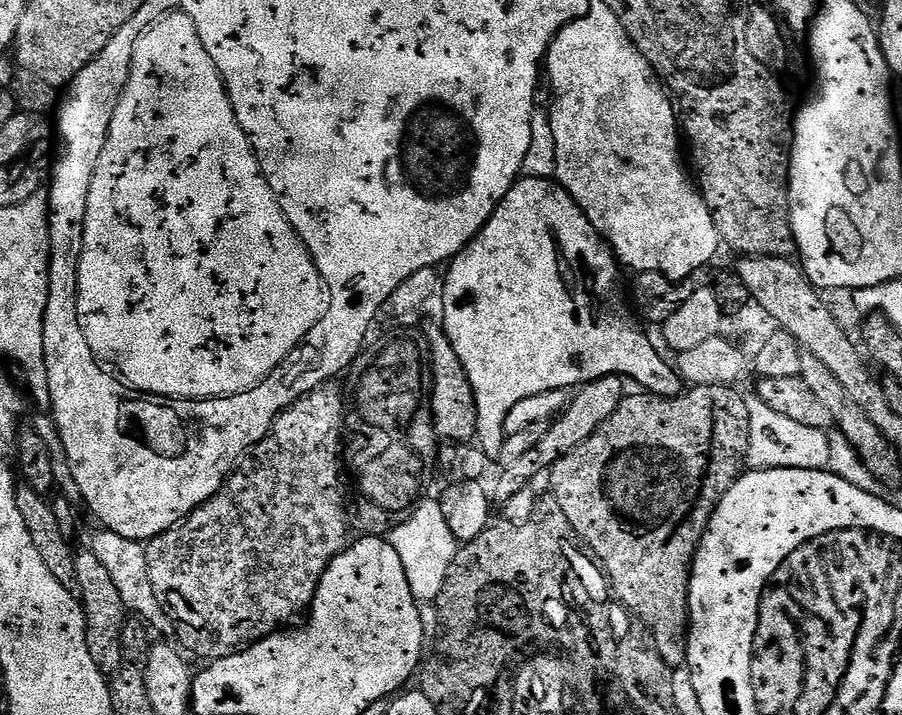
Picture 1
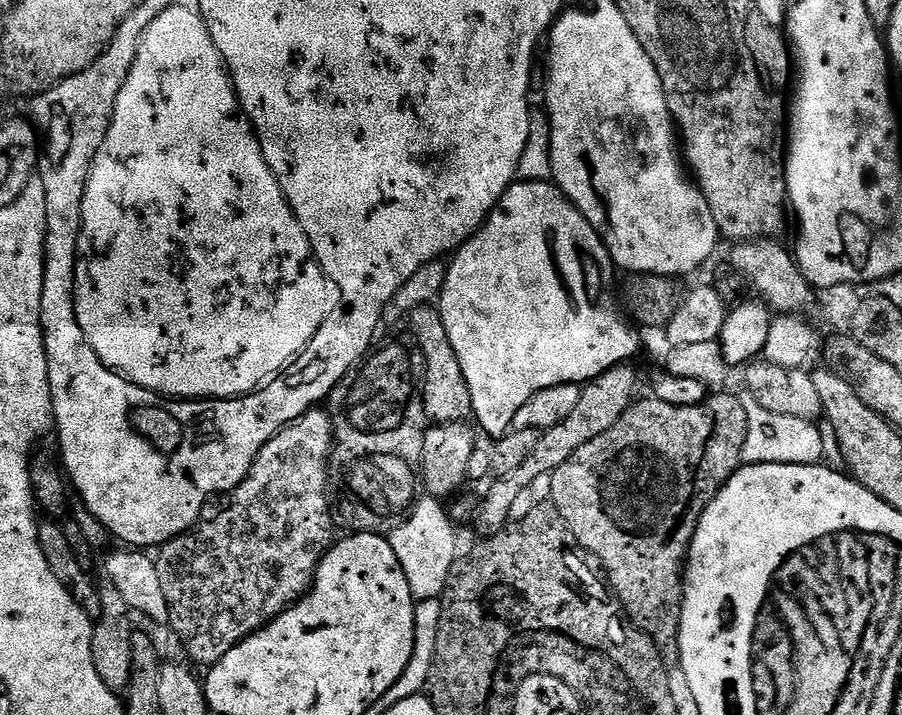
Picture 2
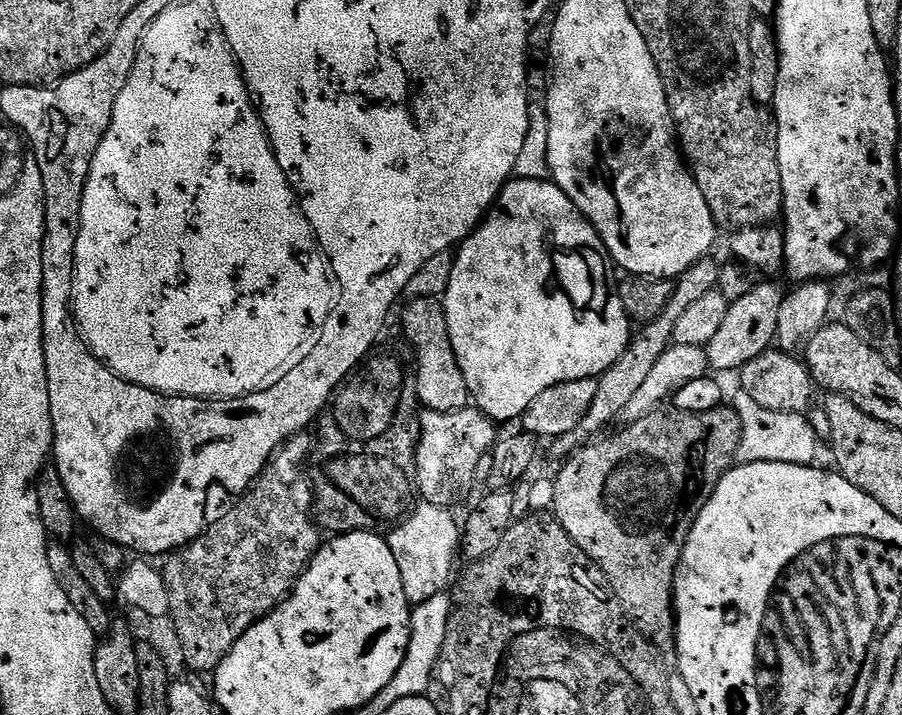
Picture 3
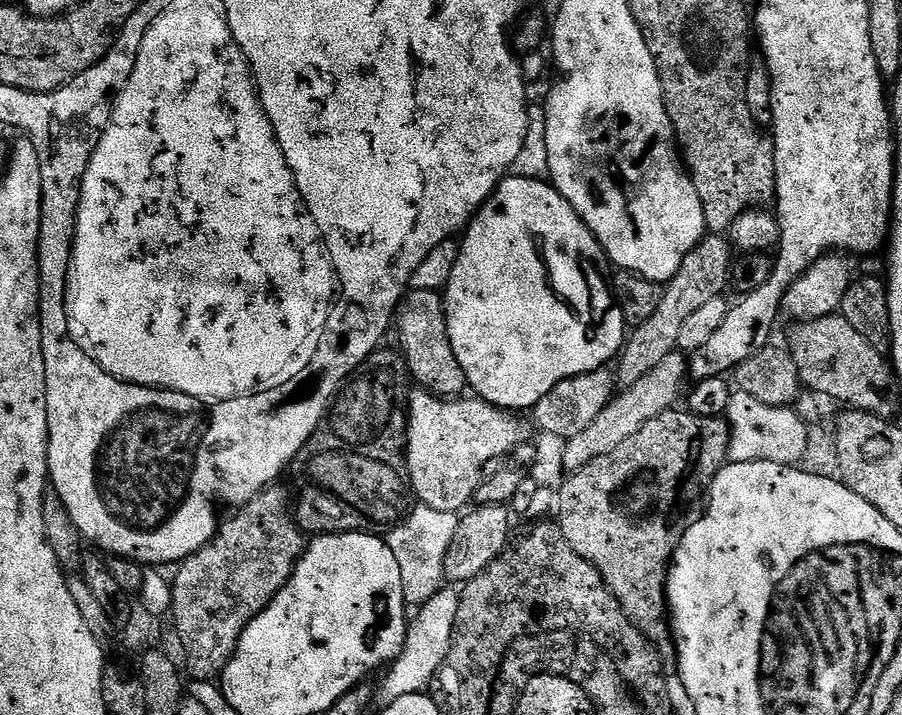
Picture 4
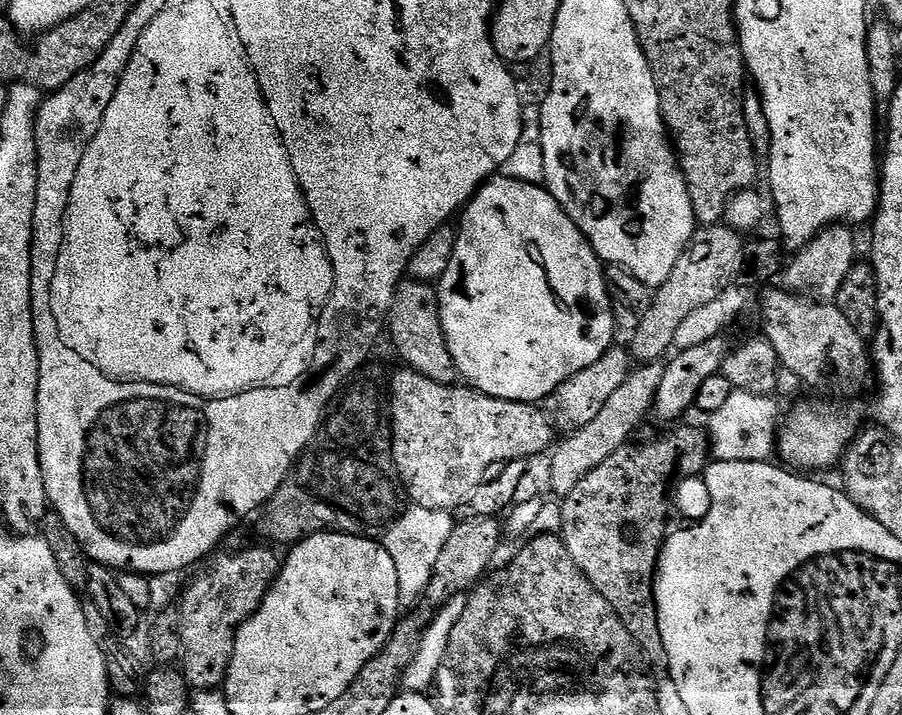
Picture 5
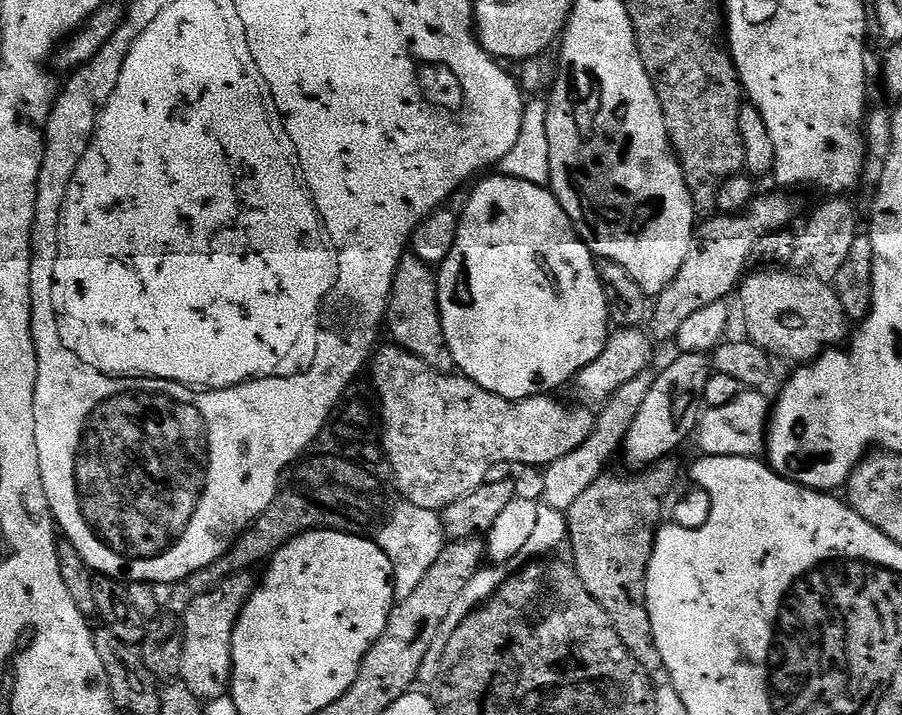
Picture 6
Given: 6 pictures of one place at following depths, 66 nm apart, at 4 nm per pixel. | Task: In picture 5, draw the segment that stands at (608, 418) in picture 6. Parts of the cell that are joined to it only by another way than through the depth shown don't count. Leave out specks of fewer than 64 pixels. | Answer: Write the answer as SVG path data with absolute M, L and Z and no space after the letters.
M660 362L633 367L626 382L622 382L622 386L614 390L613 396L608 399L606 406L602 406L602 411L595 416L594 422L565 435L564 441L555 445L551 453L553 456L552 465L548 468L548 480L557 492L557 497L568 496L570 490L574 490L574 486L578 486L578 482L582 482L586 474L590 474L590 470L602 466L602 462L606 462L606 458L610 458L614 450L618 450L635 437L632 435L635 434L636 427L650 416L656 407L656 395L663 384L665 369L665 365Z

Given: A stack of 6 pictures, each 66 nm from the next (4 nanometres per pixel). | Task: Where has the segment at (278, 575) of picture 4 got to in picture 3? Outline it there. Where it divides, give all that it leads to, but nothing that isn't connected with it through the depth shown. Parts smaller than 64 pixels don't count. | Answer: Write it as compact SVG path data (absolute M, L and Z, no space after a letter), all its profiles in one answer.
M297 434L284 441L268 459L268 465L252 487L237 499L240 501L225 516L218 517L213 524L211 521L199 538L176 549L163 561L170 624L178 632L185 648L185 662L192 672L211 673L216 669L245 630L280 605L316 555L316 549L321 547L322 532L311 512L312 486L305 470L300 469L313 448L313 437L308 434Z

